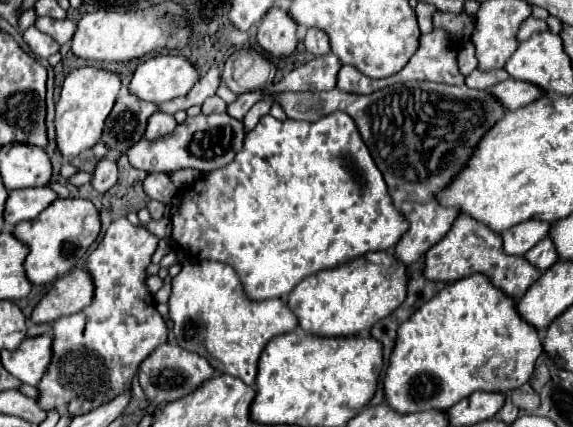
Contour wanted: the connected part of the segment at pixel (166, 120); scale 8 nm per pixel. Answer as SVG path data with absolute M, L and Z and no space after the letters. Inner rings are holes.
M155 112L151 118L149 118L149 124L147 124L147 132L145 132L145 138L147 140L157 140L161 136L167 136L175 130L177 122L171 114L165 114L165 112Z

